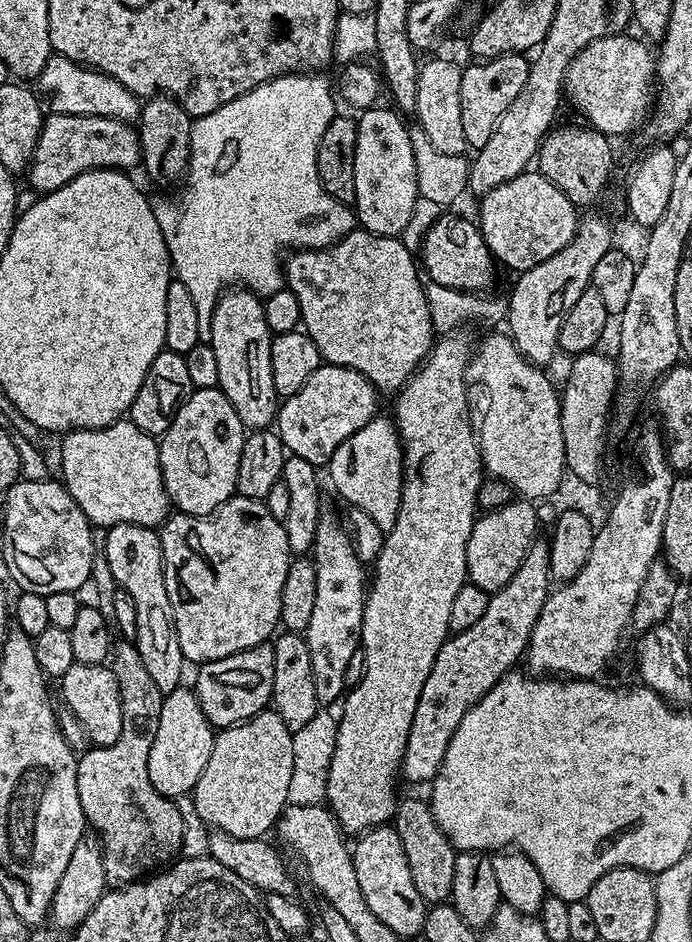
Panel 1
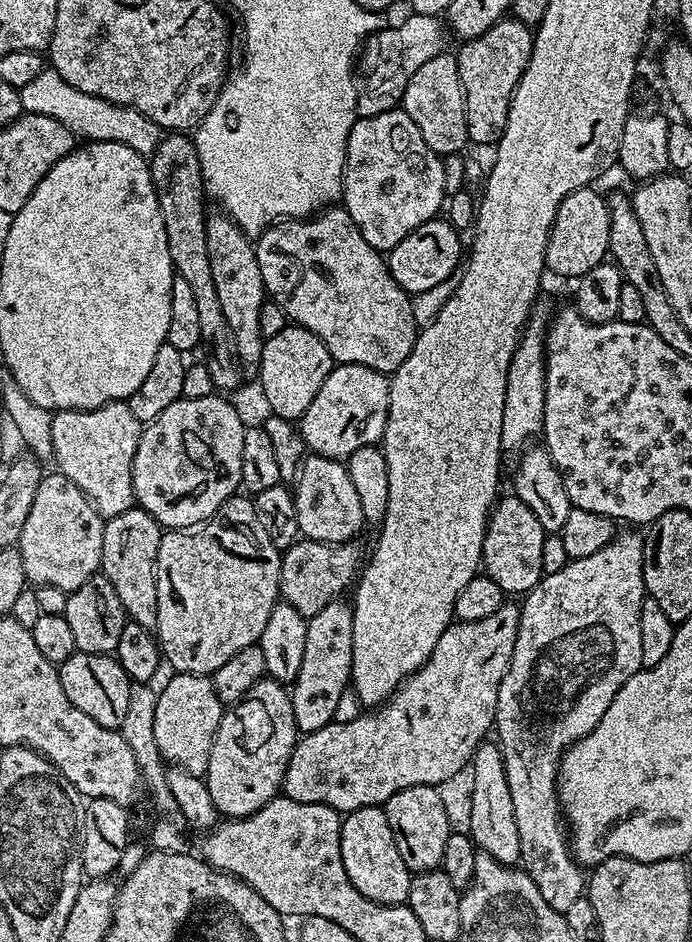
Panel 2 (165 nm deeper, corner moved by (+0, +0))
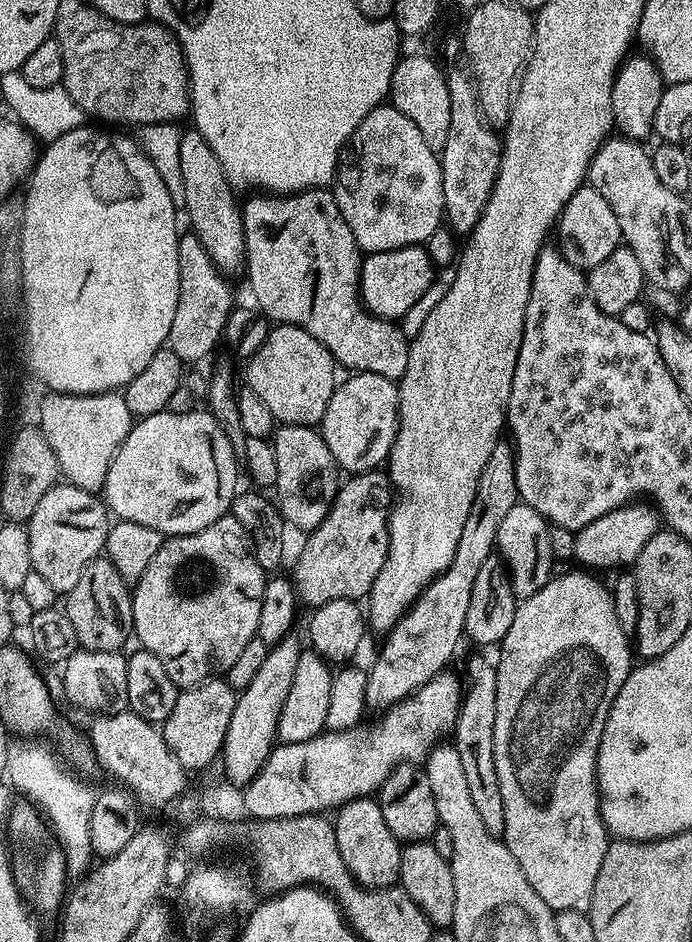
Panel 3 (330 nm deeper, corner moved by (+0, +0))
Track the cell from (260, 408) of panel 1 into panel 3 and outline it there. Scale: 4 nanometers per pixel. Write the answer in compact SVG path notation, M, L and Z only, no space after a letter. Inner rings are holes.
M195 126L189 127L189 132L180 132L178 154L182 165L182 186L186 190L182 208L183 211L188 211L188 220L192 223L191 231L199 237L207 255L210 254L217 260L217 265L236 264L239 260L241 263L245 255L246 221L241 201L236 201L236 196L232 193L233 181L228 179L222 162L218 162L218 154L210 150L210 142L206 142L206 138Z

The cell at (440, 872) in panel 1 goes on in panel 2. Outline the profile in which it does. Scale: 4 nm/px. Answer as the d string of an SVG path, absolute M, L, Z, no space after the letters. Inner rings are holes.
M406 786L406 790L398 790L398 794L390 797L382 806L386 822L390 822L398 854L402 854L402 862L406 862L413 874L435 872L441 867L447 838L454 832L440 792L441 789L436 786Z

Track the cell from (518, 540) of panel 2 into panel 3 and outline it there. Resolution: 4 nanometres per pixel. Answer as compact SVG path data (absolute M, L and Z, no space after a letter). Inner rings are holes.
M523 502L510 506L506 518L502 518L502 526L498 526L496 535L496 548L508 569L508 579L512 582L512 593L517 601L530 598L530 594L538 594L538 590L542 590L542 586L546 586L546 582L552 579L552 534L549 521L542 514L538 514L534 506Z

